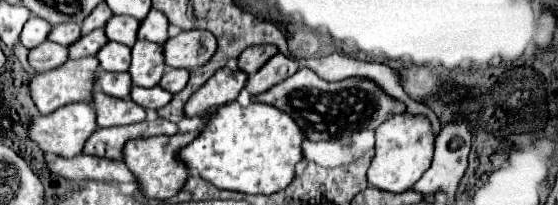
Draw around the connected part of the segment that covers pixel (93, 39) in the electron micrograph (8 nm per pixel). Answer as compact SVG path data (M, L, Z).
M95 30L87 36L83 36L81 40L77 40L73 46L69 46L69 58L85 58L85 56L95 56L95 52L99 52L105 44L107 44L107 36L105 30Z

